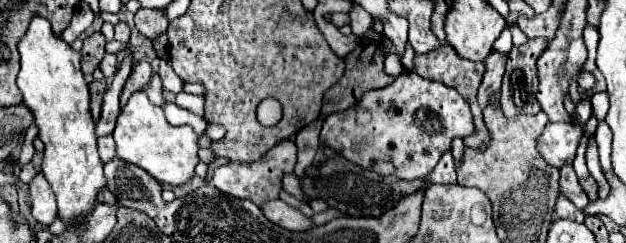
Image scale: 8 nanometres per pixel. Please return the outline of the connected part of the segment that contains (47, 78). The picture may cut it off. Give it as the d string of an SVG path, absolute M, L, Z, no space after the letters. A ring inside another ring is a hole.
M33 17L27 33L19 41L19 55L21 71L17 75L17 87L23 93L25 105L33 111L39 139L45 143L41 173L57 197L59 215L71 227L93 209L97 191L105 187L95 123L89 111L89 87L81 71L81 53L55 35L47 19Z

